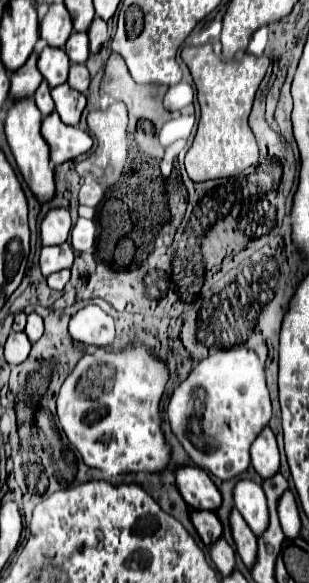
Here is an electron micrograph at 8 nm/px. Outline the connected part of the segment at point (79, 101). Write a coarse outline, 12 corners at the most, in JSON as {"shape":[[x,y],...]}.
{"shape":[[63,83],[51,89],[55,111],[77,125],[85,95]]}

